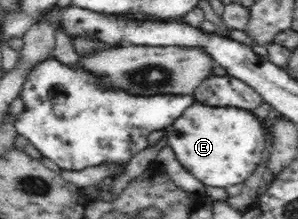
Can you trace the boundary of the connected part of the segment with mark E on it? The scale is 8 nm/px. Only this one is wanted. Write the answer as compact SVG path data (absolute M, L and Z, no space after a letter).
M194 101L183 115L176 119L168 128L165 129L167 135L167 145L174 150L176 158L182 163L196 179L202 181L210 187L230 187L236 183L243 183L244 180L256 169L262 151L267 129L264 123L258 121L255 115L247 109L237 107L210 107L199 101Z

